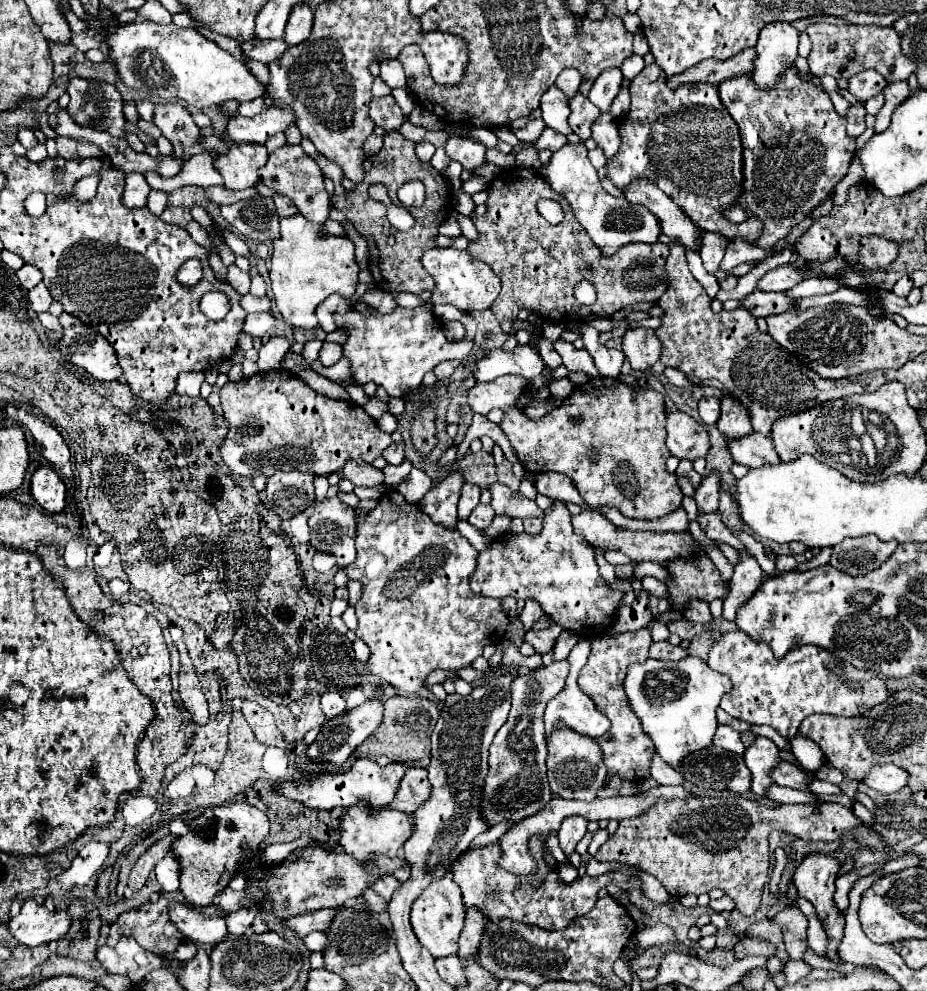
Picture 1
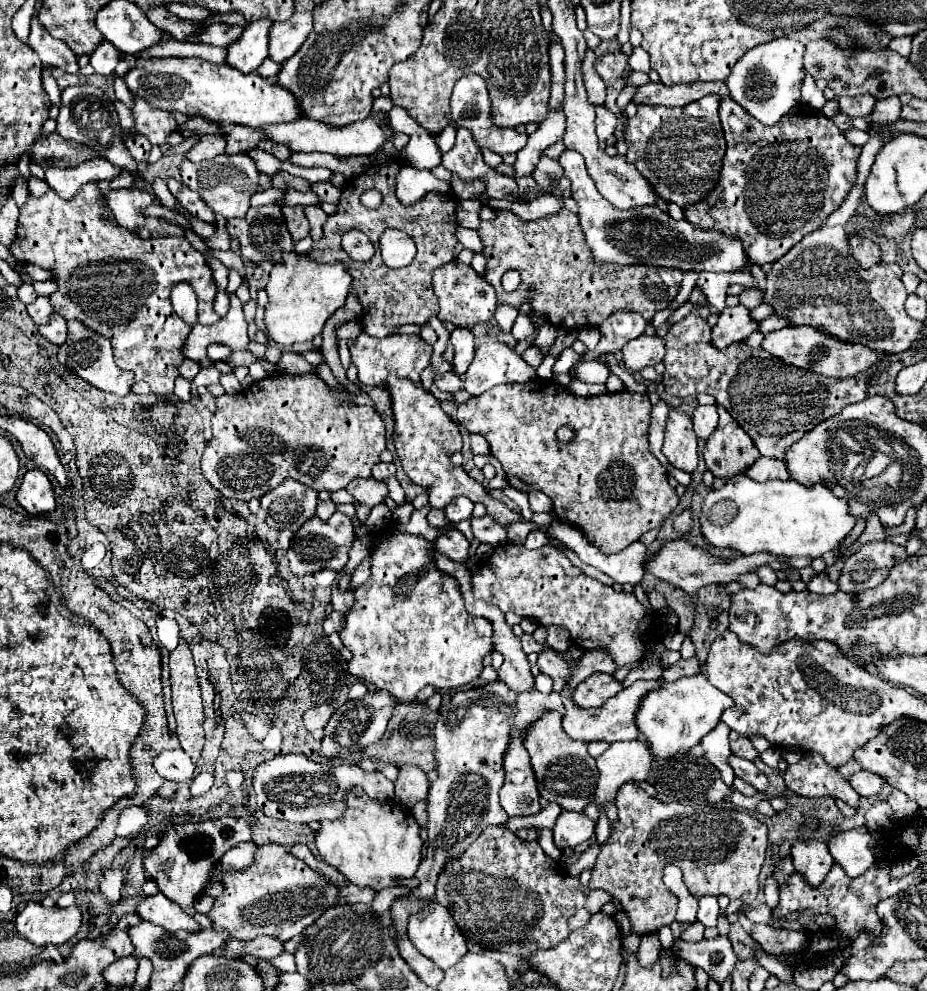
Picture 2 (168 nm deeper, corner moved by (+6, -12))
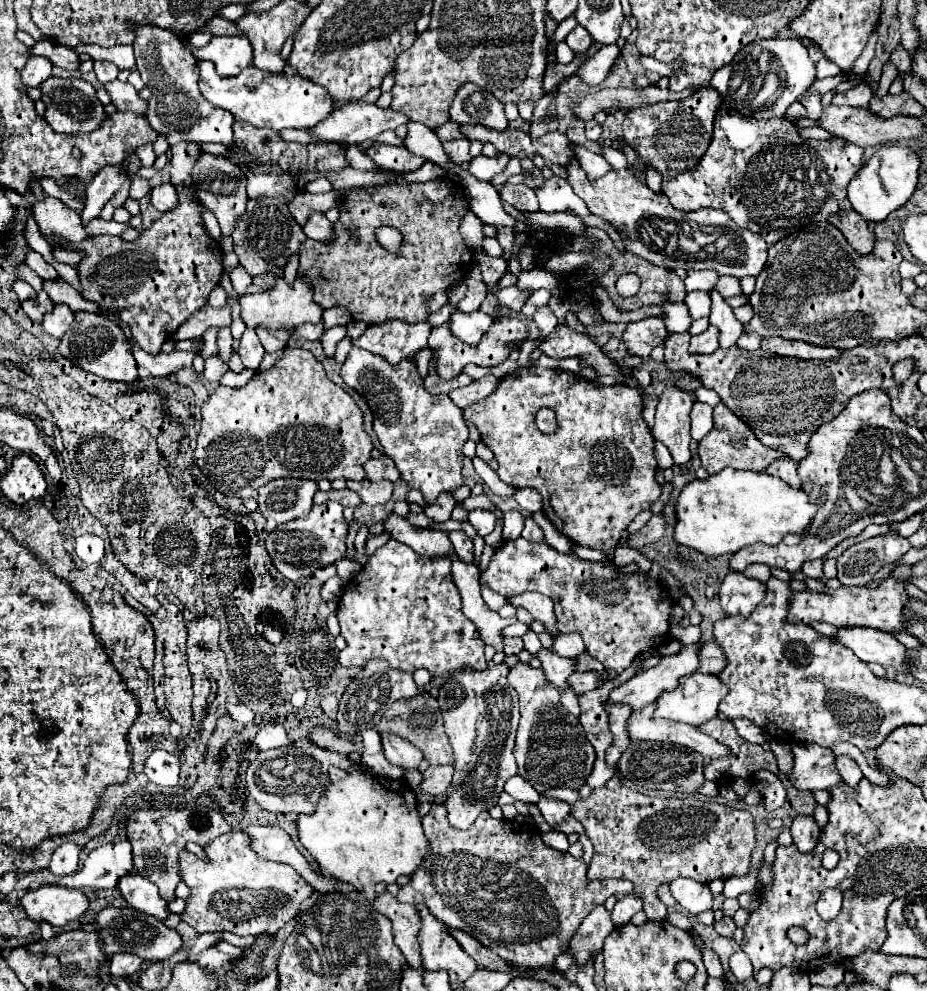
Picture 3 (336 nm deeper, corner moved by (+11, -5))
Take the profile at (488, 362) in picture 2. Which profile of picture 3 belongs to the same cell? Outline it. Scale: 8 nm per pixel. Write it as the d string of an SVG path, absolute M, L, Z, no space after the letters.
M459 310L451 316L451 332L469 346L477 346L483 334L493 326L493 318L483 312L461 314Z

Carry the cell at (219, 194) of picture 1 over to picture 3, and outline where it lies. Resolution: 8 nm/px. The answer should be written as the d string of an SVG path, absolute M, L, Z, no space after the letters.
M320 177L306 185L305 191L311 194L324 194L333 189L332 184L324 177Z

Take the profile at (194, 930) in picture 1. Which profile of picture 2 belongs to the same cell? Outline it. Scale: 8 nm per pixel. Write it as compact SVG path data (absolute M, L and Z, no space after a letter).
M162 893L144 897L136 905L136 913L146 921L164 927L166 931L200 931L198 923L190 915L182 913L180 907L176 903L170 903L170 899L166 899Z

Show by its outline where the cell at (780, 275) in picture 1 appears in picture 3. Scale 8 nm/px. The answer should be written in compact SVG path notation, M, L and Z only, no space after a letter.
M721 276L719 282L715 284L715 290L723 296L723 298L729 298L729 296L741 296L741 286L739 286L739 280L735 280L733 276Z

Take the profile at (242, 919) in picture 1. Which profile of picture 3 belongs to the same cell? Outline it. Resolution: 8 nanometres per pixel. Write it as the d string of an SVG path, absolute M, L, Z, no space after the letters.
M105 908L97 920L95 920L95 930L105 942L105 954L113 956L115 952L131 952L143 960L153 960L153 962L163 962L171 958L181 946L183 938L175 928L167 928L161 920L155 916L143 914L135 908Z

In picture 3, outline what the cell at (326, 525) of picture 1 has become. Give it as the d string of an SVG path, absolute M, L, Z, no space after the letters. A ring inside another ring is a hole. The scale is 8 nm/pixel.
M327 502L321 506L313 506L309 516L301 520L293 520L289 524L277 526L267 536L267 552L273 558L275 568L289 580L297 582L303 576L311 576L317 568L325 568L335 564L345 556L345 540L347 540L349 524L343 518L343 506L337 502ZM299 558L315 558L315 560L299 560Z

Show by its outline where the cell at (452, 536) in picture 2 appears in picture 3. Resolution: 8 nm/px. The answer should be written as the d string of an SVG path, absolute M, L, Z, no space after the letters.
M461 530L449 532L449 540L451 540L453 548L455 548L455 554L457 554L461 560L473 562L473 542L467 538L465 532L461 532Z

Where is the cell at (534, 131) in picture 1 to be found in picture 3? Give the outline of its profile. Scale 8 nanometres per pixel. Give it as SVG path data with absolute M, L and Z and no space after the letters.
M473 82L461 84L457 90L449 116L453 122L459 124L481 124L489 130L503 132L509 128L509 120L505 118L503 104L497 102L489 92Z

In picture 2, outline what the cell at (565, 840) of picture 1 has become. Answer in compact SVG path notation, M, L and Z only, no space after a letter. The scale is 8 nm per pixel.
M564 811L558 815L554 825L554 843L556 847L576 847L588 841L594 835L594 821L584 813Z

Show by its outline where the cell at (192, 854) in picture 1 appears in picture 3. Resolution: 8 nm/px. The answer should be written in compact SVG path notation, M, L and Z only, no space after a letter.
M191 806L181 810L171 808L137 810L131 814L127 822L127 836L133 846L133 864L137 868L137 874L157 884L161 896L167 902L175 900L175 886L181 882L179 854L187 850L187 844L195 842L199 846L207 846L225 832L231 832L231 824L219 812L209 810L205 806Z

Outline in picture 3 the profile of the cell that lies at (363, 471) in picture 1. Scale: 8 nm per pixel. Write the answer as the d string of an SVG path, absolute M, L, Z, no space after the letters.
M349 480L347 488L357 492L361 496L361 500L369 506L385 504L391 498L391 492L393 492L393 484L389 480L385 480L385 482L369 482L369 480L353 482L353 480Z

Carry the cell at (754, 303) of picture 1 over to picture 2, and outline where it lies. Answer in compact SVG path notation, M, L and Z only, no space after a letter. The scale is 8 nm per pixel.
M742 305L726 307L720 313L720 319L718 319L716 327L712 329L710 343L714 343L714 347L726 349L732 343L744 341L754 331L758 331L758 323L748 317L748 309L746 307L742 307Z

